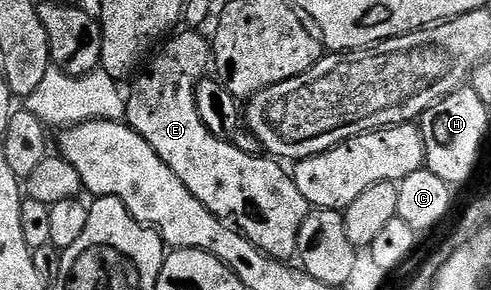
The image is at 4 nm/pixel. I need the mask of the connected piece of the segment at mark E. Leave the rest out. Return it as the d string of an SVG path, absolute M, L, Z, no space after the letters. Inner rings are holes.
M195 29L172 34L146 64L147 72L145 67L130 84L125 122L153 145L157 157L181 177L185 189L189 189L205 209L234 225L272 259L294 260L309 205L282 162L263 155L241 153L234 142L218 139L206 128L198 113L195 87L208 74L207 66L210 68L212 63L213 47L208 36L206 39Z

